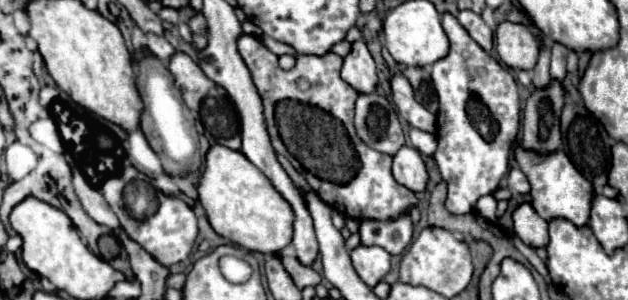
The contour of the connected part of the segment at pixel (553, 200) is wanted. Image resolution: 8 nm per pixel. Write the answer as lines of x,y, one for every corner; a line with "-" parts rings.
517,147
515,159
519,163
519,169
527,175
531,183
531,205
533,209
547,221
551,219
567,219
577,227
589,225
591,217
591,203
593,203
593,185
575,169
575,165
569,161
569,157
563,151
553,151
547,155
541,155
537,151

